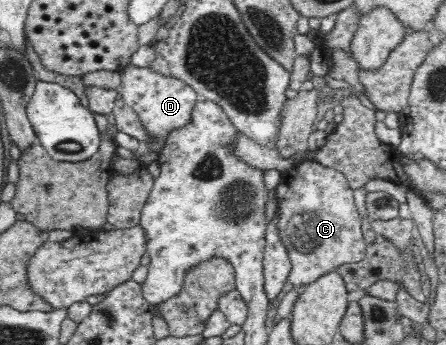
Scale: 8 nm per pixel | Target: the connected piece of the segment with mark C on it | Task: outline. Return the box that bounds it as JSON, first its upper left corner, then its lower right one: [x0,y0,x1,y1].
[276,163,366,286]

